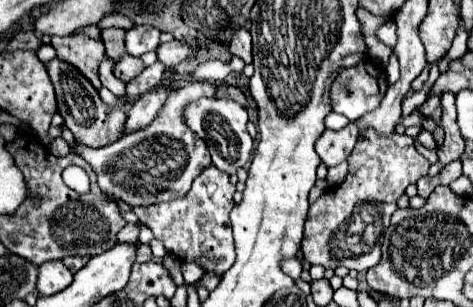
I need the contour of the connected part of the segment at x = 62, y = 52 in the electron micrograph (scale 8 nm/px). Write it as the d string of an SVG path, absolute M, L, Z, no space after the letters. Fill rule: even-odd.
M85 26L75 30L69 36L51 36L51 46L55 48L57 56L65 62L71 62L79 72L85 74L85 78L99 90L99 62L105 58L103 42L99 38L97 26Z

